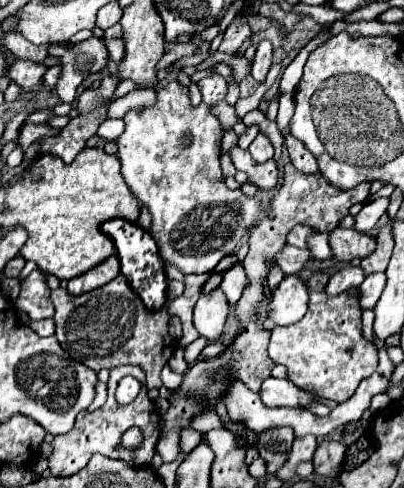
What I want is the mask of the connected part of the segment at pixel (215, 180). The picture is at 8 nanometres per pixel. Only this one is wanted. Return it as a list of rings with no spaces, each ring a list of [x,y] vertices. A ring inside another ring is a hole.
[[[173,80],[157,90],[157,102],[151,108],[131,110],[123,116],[123,122],[125,132],[117,138],[121,174],[137,200],[151,212],[150,233],[159,246],[163,260],[175,264],[183,274],[211,272],[223,256],[237,250],[239,240],[261,214],[257,196],[247,198],[241,190],[229,190],[225,186],[220,167],[220,151],[217,148],[221,140],[221,126],[217,116],[209,112],[207,104],[199,104],[197,108],[193,108],[189,102],[189,90]],[[187,136],[193,136],[193,142],[189,148],[183,148],[183,138]]]

